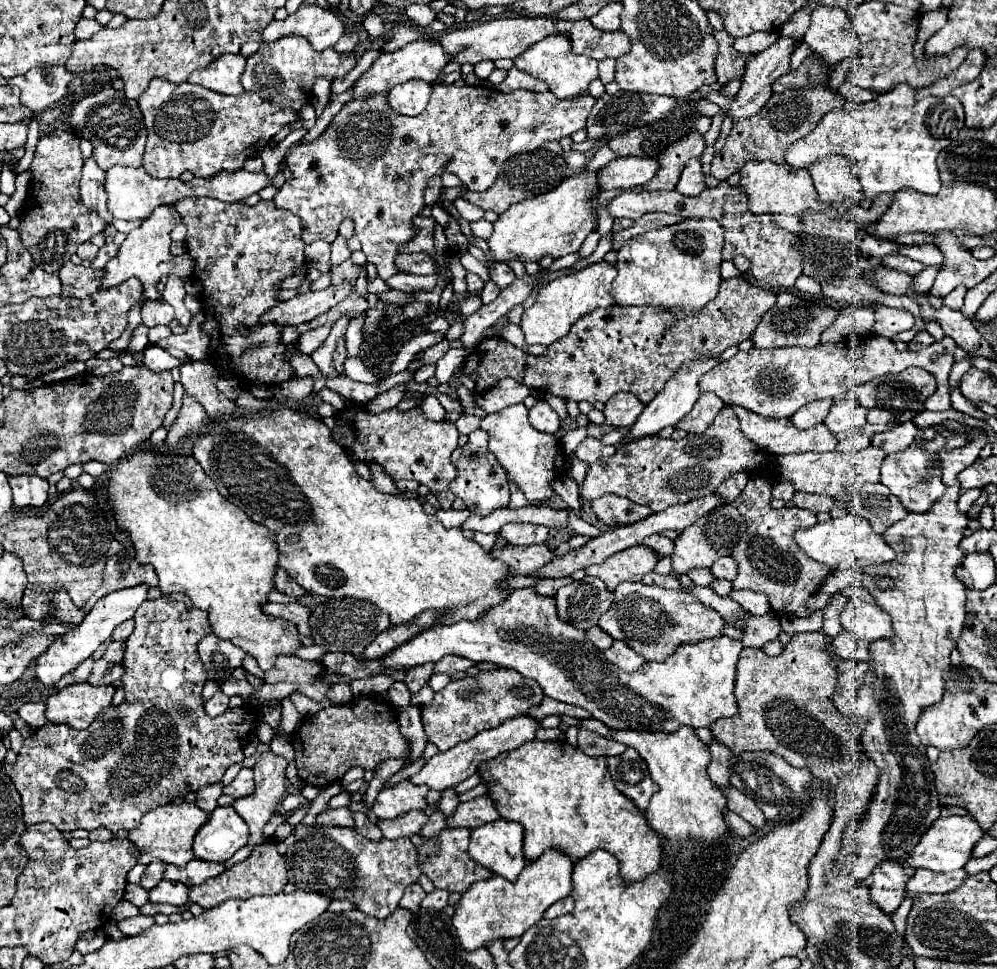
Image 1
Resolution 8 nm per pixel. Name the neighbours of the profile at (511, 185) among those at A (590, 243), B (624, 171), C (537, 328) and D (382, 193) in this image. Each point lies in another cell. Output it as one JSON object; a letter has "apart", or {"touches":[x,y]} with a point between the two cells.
{"A":"apart","B":"apart","C":"apart","D":{"touches":[499,170]}}

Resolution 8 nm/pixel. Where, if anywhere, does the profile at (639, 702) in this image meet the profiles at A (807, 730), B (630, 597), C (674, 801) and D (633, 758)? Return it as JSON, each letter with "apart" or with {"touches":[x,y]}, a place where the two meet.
{"A":{"touches":[733,691]},"B":{"touches":[680,646]},"C":{"touches":[656,731]},"D":"apart"}

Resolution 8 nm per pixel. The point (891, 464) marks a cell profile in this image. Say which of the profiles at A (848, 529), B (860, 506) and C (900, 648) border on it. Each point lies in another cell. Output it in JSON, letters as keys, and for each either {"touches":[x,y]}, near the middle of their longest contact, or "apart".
{"A":"apart","B":{"touches":[896,496]},"C":{"touches":[942,473]}}

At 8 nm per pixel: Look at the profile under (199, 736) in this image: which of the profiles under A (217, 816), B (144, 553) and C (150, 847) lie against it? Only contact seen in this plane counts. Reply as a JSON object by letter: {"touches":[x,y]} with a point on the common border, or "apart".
{"A":"apart","B":{"touches":[193,605]},"C":{"touches":[148,812]}}

